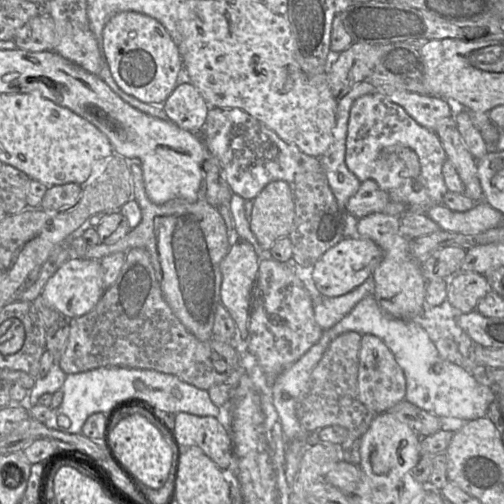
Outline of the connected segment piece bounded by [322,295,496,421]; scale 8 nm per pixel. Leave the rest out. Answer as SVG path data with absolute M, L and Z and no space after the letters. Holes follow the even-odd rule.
M373 295L360 300L344 318L332 328L325 329L322 335L331 336L332 342L337 336L349 331L379 337L403 370L406 380L405 400L439 418L467 421L481 418L486 416L490 404L496 399L496 393L490 386L479 383L462 367L442 359L418 322L387 315ZM436 364L439 364L439 370L434 372L433 367Z

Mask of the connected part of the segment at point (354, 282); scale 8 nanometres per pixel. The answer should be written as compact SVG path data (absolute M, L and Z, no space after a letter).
M360 236L344 237L329 248L313 265L312 277L321 295L333 297L351 292L369 277L380 263L383 253L380 247L371 239Z

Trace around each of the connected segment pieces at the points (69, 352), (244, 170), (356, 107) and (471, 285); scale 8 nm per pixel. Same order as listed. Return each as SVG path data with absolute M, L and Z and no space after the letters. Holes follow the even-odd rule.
M133 248L126 253L116 281L104 291L97 305L86 315L70 319L68 341L58 364L66 375L102 366L154 369L208 390L226 381L238 367L242 367L242 352L233 343L215 338L201 341L189 332L166 303L149 254L142 248Z
M210 108L201 133L208 152L218 159L232 193L244 201L253 200L272 181L292 184L298 174L323 171L316 157L285 142L265 124L239 108Z
M378 93L367 94L354 101L347 128L346 165L360 182L371 179L389 195L392 201L407 205L406 212L427 212L433 206L442 204L443 197L448 191L443 177L443 164L446 159L445 150L437 134L418 124L399 104L389 101ZM403 147L412 149L418 156L420 174L415 178L408 175L408 169L399 157L399 151Z
M459 271L449 280L447 302L459 313L469 313L491 290L484 274Z

